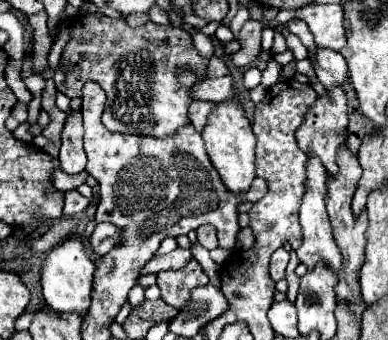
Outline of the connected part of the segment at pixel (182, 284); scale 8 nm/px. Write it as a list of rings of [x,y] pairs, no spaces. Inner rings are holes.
[[[192,259],[184,269],[160,271],[156,281],[162,299],[172,307],[182,309],[190,301],[190,291],[208,283],[208,275],[200,267],[200,263]]]

